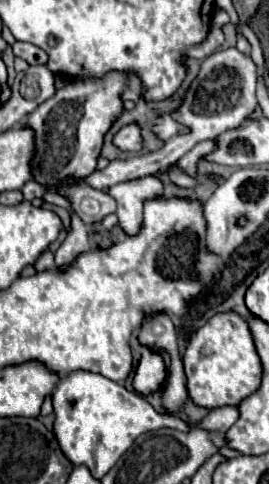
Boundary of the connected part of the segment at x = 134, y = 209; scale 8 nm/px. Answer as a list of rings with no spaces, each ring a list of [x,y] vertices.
[[[144,175],[138,179],[116,183],[108,189],[108,193],[118,203],[118,223],[128,233],[138,233],[140,221],[142,221],[142,203],[150,197],[162,195],[162,181],[156,175]]]

